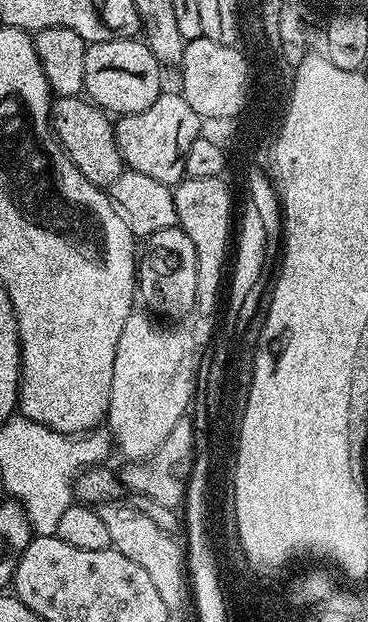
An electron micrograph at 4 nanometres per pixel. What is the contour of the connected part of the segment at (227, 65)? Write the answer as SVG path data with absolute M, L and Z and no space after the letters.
M205 37L191 39L183 49L180 93L203 121L215 121L219 116L241 113L245 110L245 103L248 103L246 94L249 93L250 87L252 91L249 65L251 64L248 59L241 54L237 46L217 43Z

